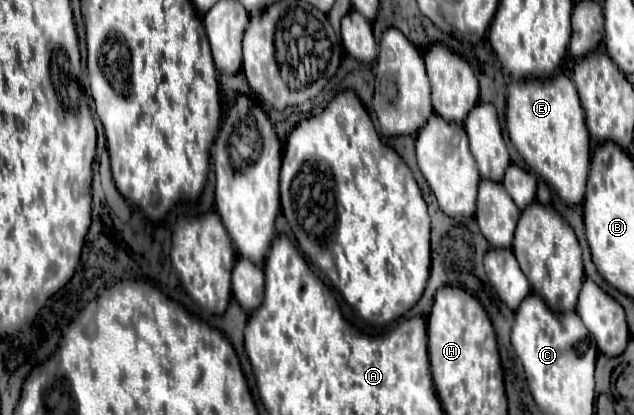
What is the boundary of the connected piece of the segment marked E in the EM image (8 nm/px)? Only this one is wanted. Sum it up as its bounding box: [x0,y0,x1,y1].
[506,73,590,205]

